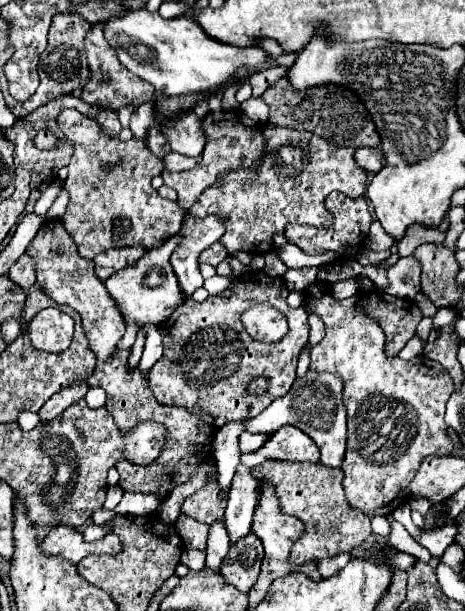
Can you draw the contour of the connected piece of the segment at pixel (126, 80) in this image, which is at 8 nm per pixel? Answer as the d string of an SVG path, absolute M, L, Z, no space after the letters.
M103 22L91 26L85 38L85 50L87 50L87 60L89 60L89 82L83 86L83 100L93 106L101 108L111 108L119 110L123 106L141 106L145 100L153 98L153 86L139 76L131 74L117 58L115 50L105 42L105 32L103 32Z

